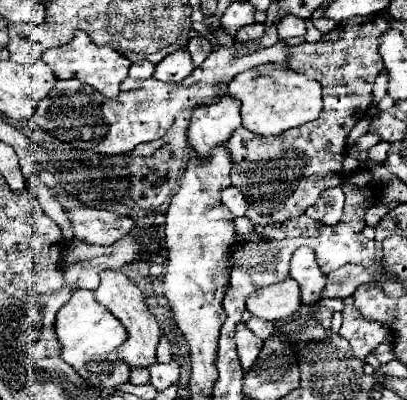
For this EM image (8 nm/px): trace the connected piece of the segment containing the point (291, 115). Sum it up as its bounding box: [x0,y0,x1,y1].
[228,68,322,136]

